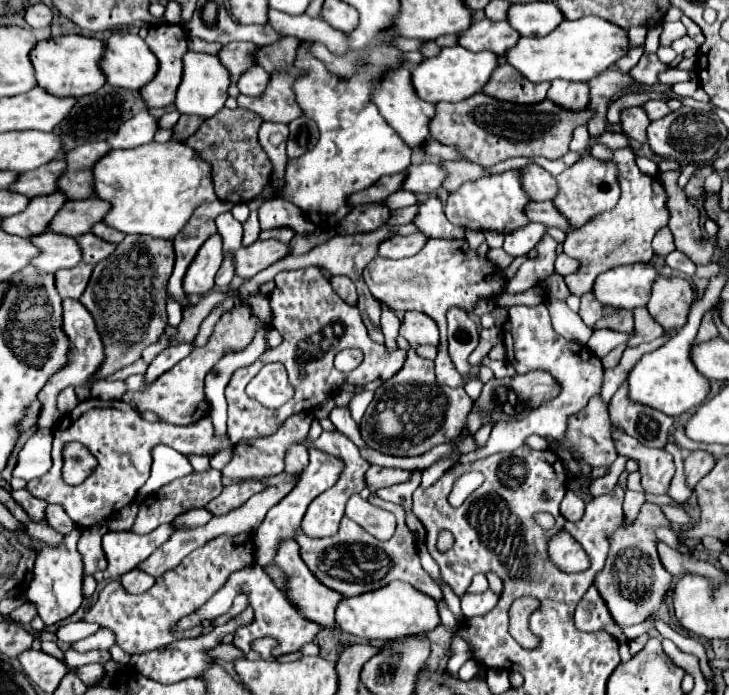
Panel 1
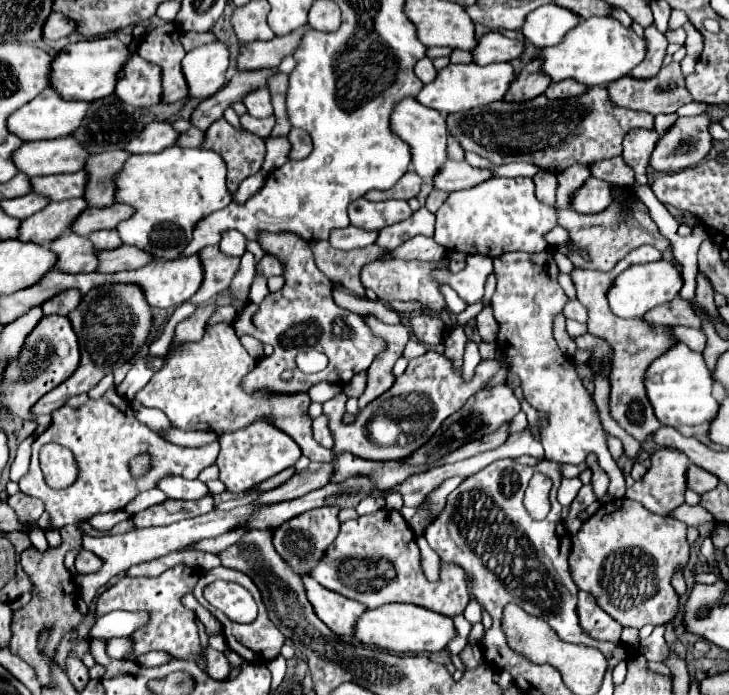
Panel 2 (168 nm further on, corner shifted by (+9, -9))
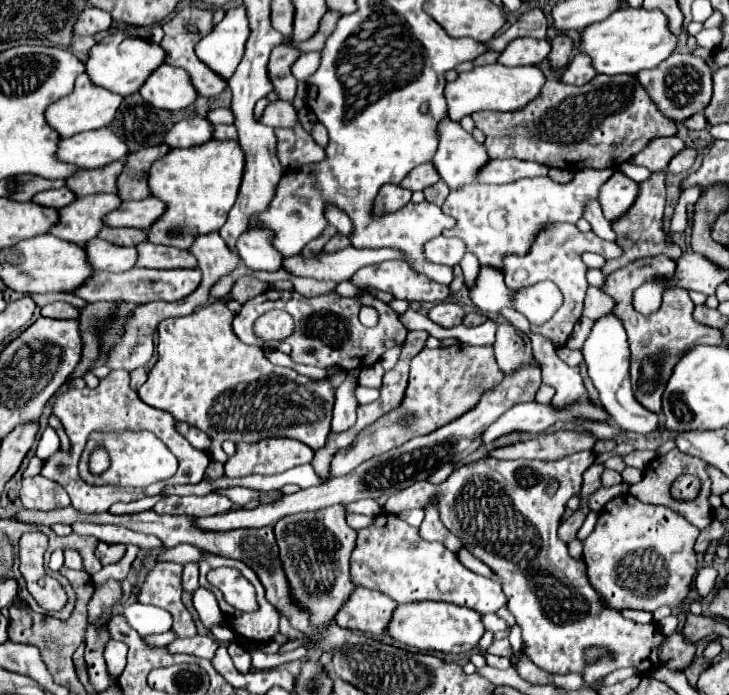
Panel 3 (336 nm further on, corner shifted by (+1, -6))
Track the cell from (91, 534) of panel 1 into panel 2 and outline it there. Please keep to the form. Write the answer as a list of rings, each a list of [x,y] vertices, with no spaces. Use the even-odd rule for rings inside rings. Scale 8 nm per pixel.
[[[81,550],[79,556],[77,556],[77,560],[75,560],[75,568],[81,574],[91,574],[91,572],[99,570],[101,566],[103,566],[101,558],[95,556],[95,554],[91,554],[91,552],[87,552],[87,550]]]

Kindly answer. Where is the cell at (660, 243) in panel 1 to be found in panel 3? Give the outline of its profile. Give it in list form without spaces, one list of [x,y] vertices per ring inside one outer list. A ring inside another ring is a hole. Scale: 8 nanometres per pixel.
[[[653,173],[651,179],[639,183],[639,195],[635,199],[635,203],[631,205],[631,209],[627,213],[623,213],[615,223],[611,223],[613,231],[617,233],[615,243],[623,249],[623,255],[619,259],[609,259],[603,265],[603,273],[609,275],[619,267],[625,267],[627,263],[641,259],[641,257],[651,257],[651,255],[659,255],[659,253],[667,253],[673,261],[679,259],[681,249],[677,243],[667,241],[667,233],[663,227],[663,209],[665,209],[665,173]]]

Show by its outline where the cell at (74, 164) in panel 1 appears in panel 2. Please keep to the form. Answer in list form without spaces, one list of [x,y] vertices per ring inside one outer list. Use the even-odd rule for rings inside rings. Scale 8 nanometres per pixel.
[[[113,150],[113,152],[101,152],[93,154],[91,160],[87,160],[87,174],[91,174],[91,182],[87,184],[87,202],[91,206],[111,206],[115,204],[115,176],[123,170],[123,162],[131,152],[127,150]]]

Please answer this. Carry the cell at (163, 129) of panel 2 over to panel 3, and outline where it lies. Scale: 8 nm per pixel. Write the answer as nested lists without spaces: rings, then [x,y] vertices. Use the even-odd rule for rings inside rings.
[[[189,117],[175,123],[175,127],[167,131],[163,143],[169,147],[193,147],[193,145],[209,141],[211,133],[213,133],[213,125],[207,119]]]

